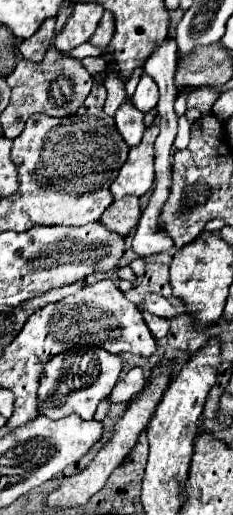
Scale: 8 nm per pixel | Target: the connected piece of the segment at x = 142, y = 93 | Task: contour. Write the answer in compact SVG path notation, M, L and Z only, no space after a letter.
M141 76L139 84L137 84L137 90L135 90L135 96L133 96L133 104L141 110L141 112L149 112L157 106L157 84L149 78L149 76Z

